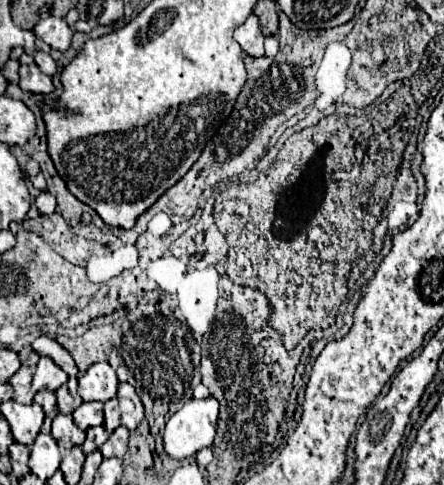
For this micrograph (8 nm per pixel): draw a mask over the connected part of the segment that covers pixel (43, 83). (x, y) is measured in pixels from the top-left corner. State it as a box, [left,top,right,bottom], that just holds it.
[20,65,54,95]

